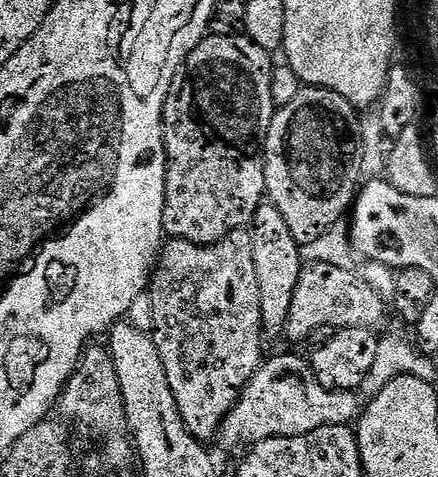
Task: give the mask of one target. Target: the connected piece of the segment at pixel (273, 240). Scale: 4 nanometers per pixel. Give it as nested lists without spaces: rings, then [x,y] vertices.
[[[259,205],[249,230],[252,235],[252,259],[256,259],[256,275],[260,283],[262,331],[267,338],[281,338],[286,331],[288,311],[292,311],[292,295],[296,295],[296,283],[300,283],[304,268],[302,250],[296,239],[292,239],[292,231],[275,205]]]

